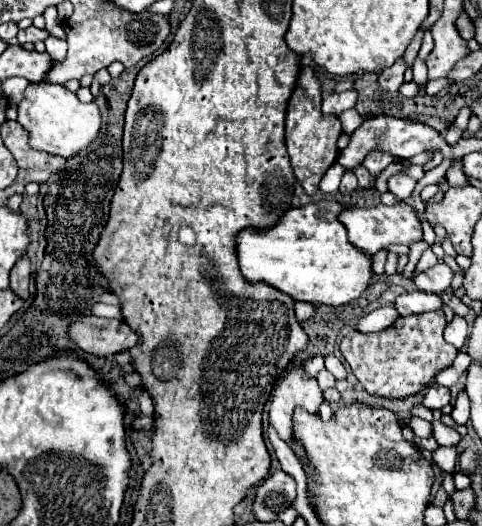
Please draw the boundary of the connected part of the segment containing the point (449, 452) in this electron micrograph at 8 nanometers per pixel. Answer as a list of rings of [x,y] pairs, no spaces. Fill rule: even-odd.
[[[438,447],[438,449],[434,451],[432,461],[434,461],[442,471],[446,471],[446,473],[454,473],[458,457],[460,457],[460,453],[458,453],[456,447]]]

